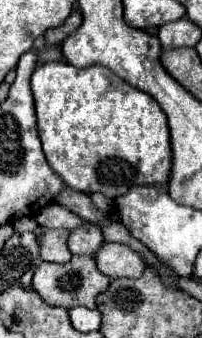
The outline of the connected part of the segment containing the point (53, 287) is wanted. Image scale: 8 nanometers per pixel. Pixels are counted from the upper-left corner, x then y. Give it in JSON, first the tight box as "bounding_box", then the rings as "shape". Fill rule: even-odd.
{"bounding_box":[33,256,111,310],"shape":[[[73,256],[67,264],[53,264],[53,262],[41,262],[41,266],[33,274],[33,288],[41,294],[41,298],[47,304],[59,304],[67,310],[75,306],[95,308],[95,300],[101,292],[107,290],[111,278],[101,274],[97,270],[97,264],[91,256]]]}

